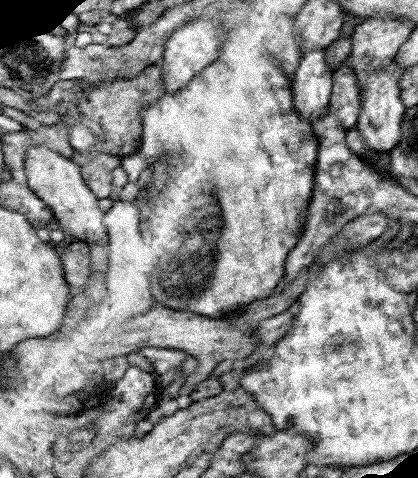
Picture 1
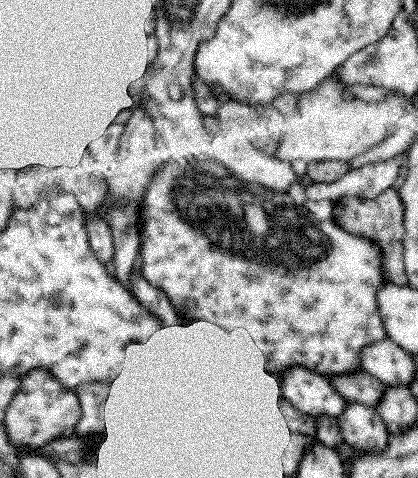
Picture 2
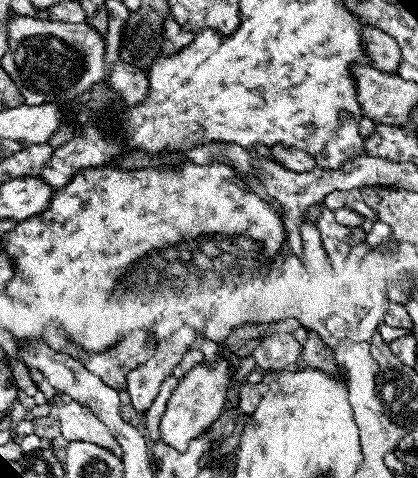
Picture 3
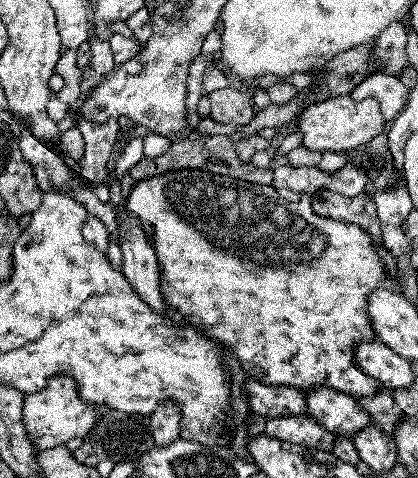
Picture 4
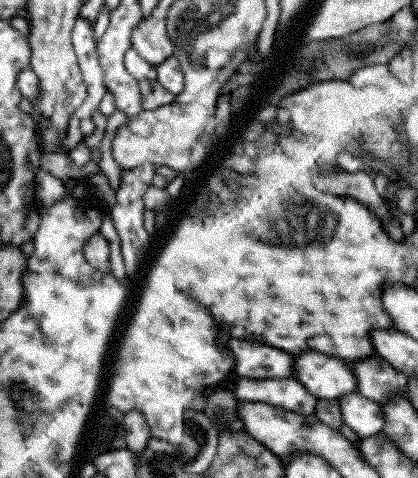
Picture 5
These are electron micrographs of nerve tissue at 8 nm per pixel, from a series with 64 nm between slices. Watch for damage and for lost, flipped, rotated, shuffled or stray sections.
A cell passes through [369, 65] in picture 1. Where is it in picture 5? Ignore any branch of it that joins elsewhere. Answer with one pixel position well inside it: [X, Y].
[308, 473]

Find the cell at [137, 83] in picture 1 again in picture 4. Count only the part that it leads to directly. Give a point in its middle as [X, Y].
[361, 210]

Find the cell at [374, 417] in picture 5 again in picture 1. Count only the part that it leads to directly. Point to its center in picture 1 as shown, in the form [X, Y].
[320, 23]

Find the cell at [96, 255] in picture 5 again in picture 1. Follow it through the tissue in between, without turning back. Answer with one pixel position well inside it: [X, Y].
[269, 330]

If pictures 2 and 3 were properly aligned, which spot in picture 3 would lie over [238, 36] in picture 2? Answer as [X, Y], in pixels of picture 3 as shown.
[332, 409]

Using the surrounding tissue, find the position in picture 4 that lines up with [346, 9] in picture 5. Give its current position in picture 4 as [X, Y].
[358, 22]

